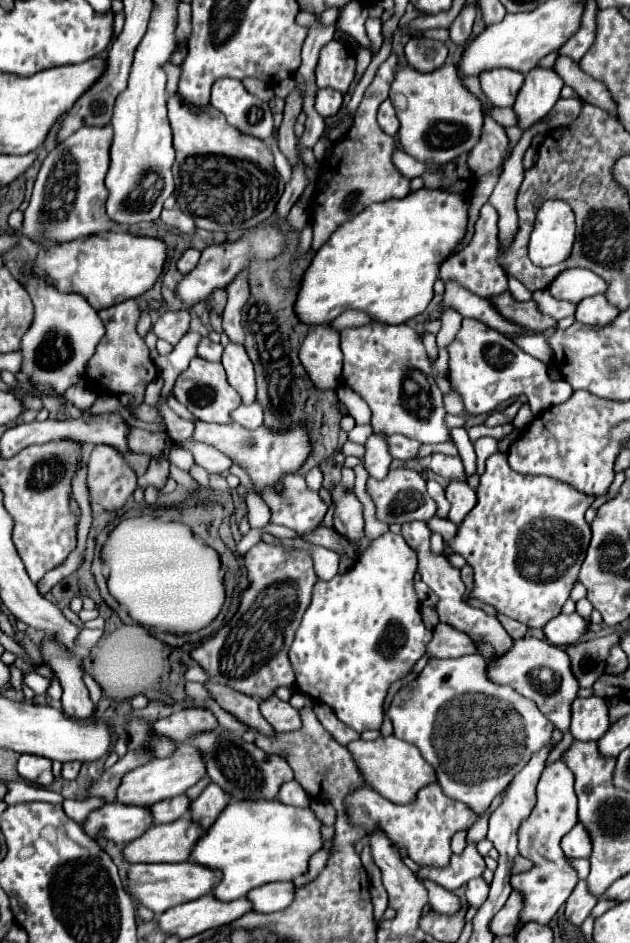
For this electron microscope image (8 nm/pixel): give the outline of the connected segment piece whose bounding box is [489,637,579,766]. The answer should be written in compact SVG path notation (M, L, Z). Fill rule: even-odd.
M523 637L523 639L517 639L513 643L513 649L509 649L503 657L489 661L489 677L501 685L513 687L517 693L531 699L539 707L539 711L543 715L547 715L549 721L559 731L565 733L563 739L549 754L545 766L558 760L574 740L569 730L569 721L571 721L571 703L575 701L575 697L579 693L579 681L575 681L575 675L571 673L571 661L567 657L567 651L563 647L555 647L555 645L541 641L541 639L535 639L535 637ZM543 669L549 669L553 673L551 683L545 683L543 679L539 679L539 673Z

